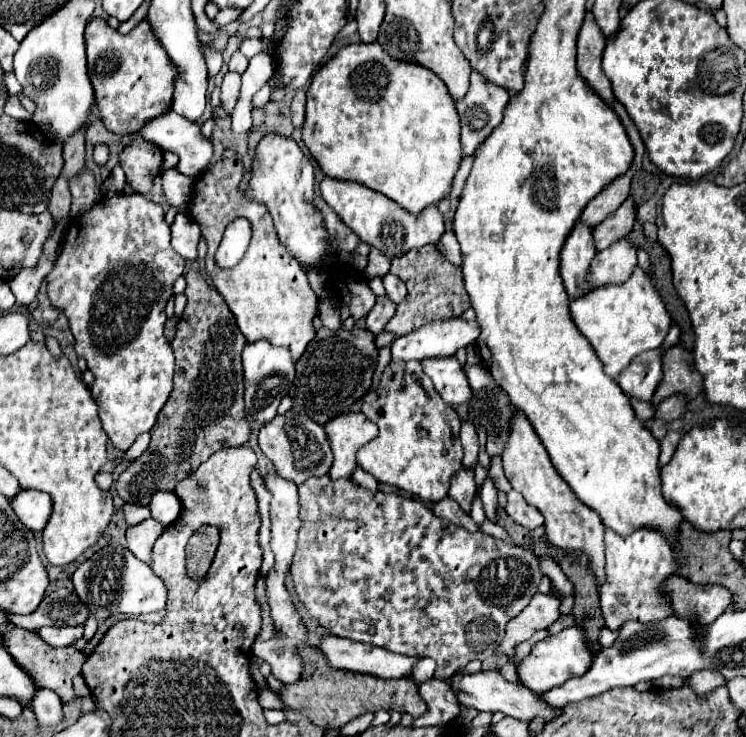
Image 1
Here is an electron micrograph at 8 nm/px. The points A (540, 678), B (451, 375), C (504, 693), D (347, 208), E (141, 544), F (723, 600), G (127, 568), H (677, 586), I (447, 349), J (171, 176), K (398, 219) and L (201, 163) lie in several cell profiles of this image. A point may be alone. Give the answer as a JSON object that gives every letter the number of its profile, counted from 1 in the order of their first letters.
{"A":1,"B":2,"C":3,"D":4,"E":5,"F":6,"G":7,"H":6,"I":8,"J":9,"K":4,"L":10}

